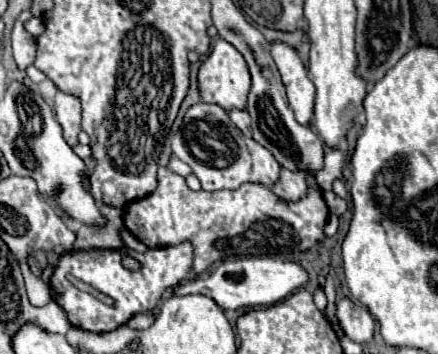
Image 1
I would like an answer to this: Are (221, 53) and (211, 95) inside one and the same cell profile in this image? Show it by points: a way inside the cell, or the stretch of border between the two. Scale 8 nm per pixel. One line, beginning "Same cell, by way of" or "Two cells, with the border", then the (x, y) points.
Same cell, by way of (204, 84)

